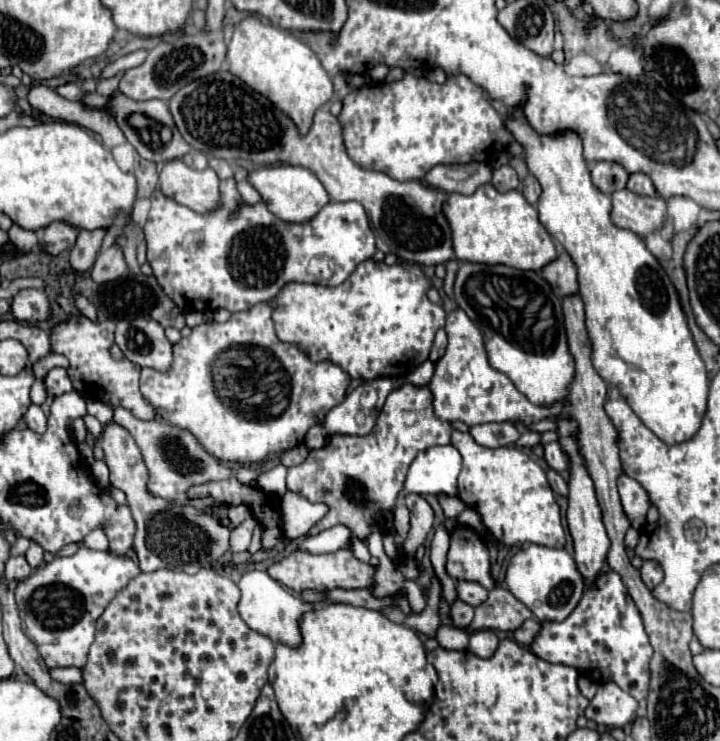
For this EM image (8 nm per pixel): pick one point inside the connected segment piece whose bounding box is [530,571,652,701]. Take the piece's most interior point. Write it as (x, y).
(604, 638)

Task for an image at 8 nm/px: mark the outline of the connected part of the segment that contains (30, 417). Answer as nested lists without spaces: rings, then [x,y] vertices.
[[[30,405],[30,409],[24,415],[24,421],[36,433],[44,433],[46,431],[46,415],[38,405]]]

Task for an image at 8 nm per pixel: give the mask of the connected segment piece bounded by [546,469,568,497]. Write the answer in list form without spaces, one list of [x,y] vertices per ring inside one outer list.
[[[548,469],[548,473],[546,473],[546,475],[548,475],[550,487],[554,489],[554,493],[556,493],[556,495],[562,495],[562,497],[564,497],[564,495],[568,495],[568,485],[566,485],[566,481],[564,481],[564,479],[554,471],[554,469]]]

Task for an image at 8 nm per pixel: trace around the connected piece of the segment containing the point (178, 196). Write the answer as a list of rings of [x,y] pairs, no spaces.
[[[180,159],[168,161],[168,163],[162,167],[162,171],[160,171],[160,191],[162,191],[166,197],[174,199],[174,201],[180,203],[180,205],[190,207],[190,209],[196,211],[196,213],[206,213],[206,211],[216,209],[218,199],[220,199],[216,173],[214,173],[210,167],[204,169],[204,171],[190,169],[190,167],[184,165]]]

